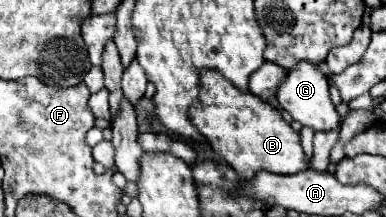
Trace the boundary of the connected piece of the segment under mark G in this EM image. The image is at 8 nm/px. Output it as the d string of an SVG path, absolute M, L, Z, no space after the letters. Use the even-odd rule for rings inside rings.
M303 60L287 70L285 80L277 88L277 100L279 100L279 106L293 116L293 120L301 122L303 126L311 126L313 130L331 130L341 120L329 98L327 76L315 64L311 64L307 60Z

